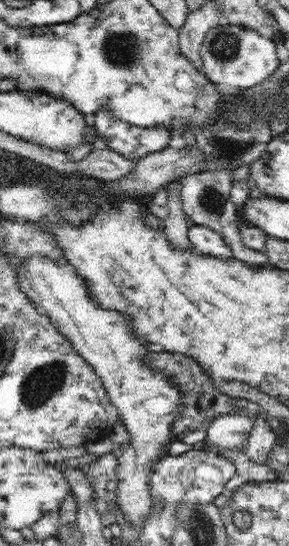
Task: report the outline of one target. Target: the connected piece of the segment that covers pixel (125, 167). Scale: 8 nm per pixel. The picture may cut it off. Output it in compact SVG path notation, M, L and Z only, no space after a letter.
M97 144L84 160L75 162L75 169L82 172L87 180L97 178L107 181L123 177L125 173L129 173L133 164L119 154Z

